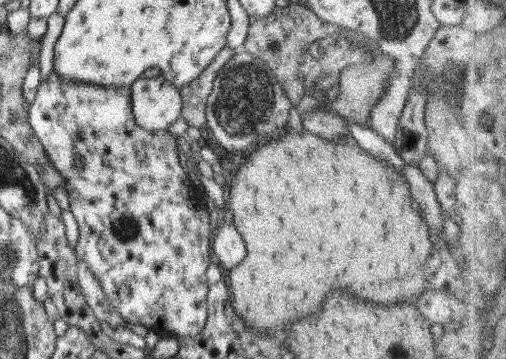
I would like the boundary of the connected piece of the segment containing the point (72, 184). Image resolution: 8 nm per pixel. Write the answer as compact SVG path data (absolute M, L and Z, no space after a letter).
M53 68L53 72L47 80L38 87L36 98L28 108L28 121L35 136L44 147L43 151L48 160L53 164L53 167L59 170L62 178L67 179L66 191L69 194L70 211L79 226L79 239L74 253L80 260L87 262L89 270L99 280L105 297L127 322L137 326L146 326L149 329L159 325L163 330L168 330L175 336L192 337L205 328L208 317L206 301L209 283L205 274L210 262L209 249L211 249L209 247L209 235L211 234L209 211L206 208L206 201L199 196L199 188L193 185L181 167L177 154L177 149L179 149L177 136L173 136L168 129L159 130L159 132L147 132L145 128L141 128L135 122L131 107L133 106L129 87L101 87L82 83L65 83L60 80L55 68Z

